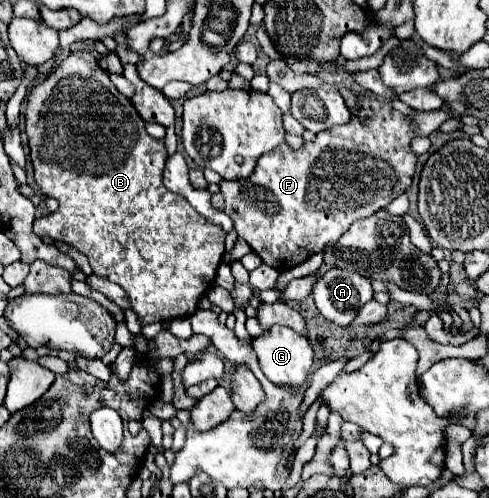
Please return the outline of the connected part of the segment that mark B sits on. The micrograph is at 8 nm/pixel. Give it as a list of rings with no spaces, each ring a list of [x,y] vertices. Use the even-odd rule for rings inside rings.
[[[78,51],[78,53],[68,55],[42,83],[38,83],[30,91],[24,117],[26,117],[26,135],[28,135],[30,157],[32,157],[32,167],[34,167],[34,183],[42,191],[42,195],[54,197],[60,203],[54,213],[34,221],[34,233],[38,237],[52,237],[54,241],[64,241],[64,243],[76,247],[78,251],[82,251],[90,259],[90,265],[92,265],[96,275],[106,277],[106,279],[122,285],[128,291],[130,309],[138,315],[142,325],[164,323],[164,321],[172,321],[172,319],[178,319],[178,317],[190,317],[198,309],[198,301],[214,287],[216,269],[218,269],[218,265],[222,263],[222,257],[224,257],[224,237],[226,237],[226,233],[224,233],[222,227],[212,225],[206,219],[202,219],[186,199],[182,199],[180,195],[174,195],[172,191],[168,191],[164,187],[162,171],[164,171],[164,163],[168,159],[164,141],[154,139],[154,137],[150,137],[146,133],[142,117],[138,115],[138,111],[134,109],[130,99],[126,99],[112,85],[108,73],[98,65],[96,57],[92,53],[88,53],[88,51]]]

